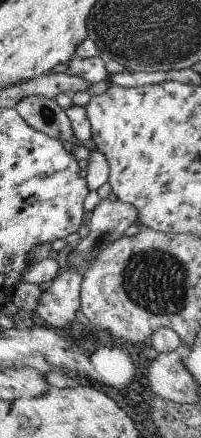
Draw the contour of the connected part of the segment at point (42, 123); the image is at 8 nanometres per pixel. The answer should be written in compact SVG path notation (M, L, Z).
M42 95L24 97L16 105L16 112L36 131L62 141L75 142L71 124L66 111L58 105L56 99Z

